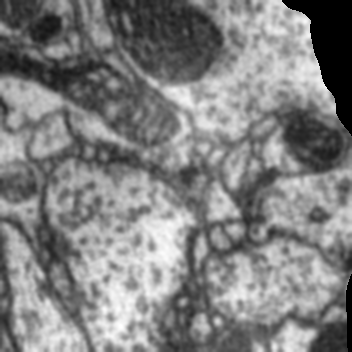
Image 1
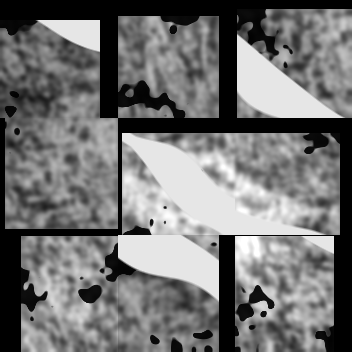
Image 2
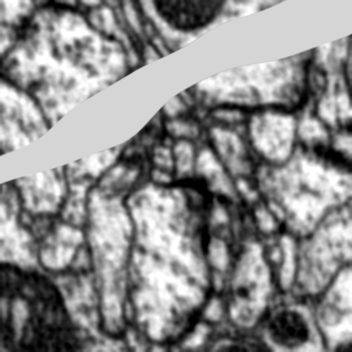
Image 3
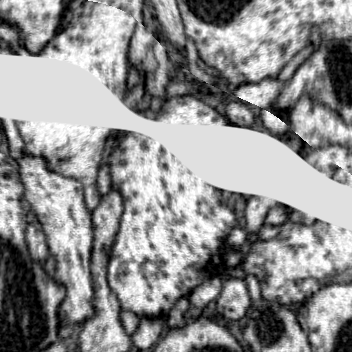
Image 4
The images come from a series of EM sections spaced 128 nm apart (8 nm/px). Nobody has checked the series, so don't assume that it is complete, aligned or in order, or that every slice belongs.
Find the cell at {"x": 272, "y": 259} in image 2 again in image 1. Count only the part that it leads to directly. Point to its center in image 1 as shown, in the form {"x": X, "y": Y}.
{"x": 52, "y": 137}

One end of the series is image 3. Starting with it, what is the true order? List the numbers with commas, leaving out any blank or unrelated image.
3, 4, 1, 2

